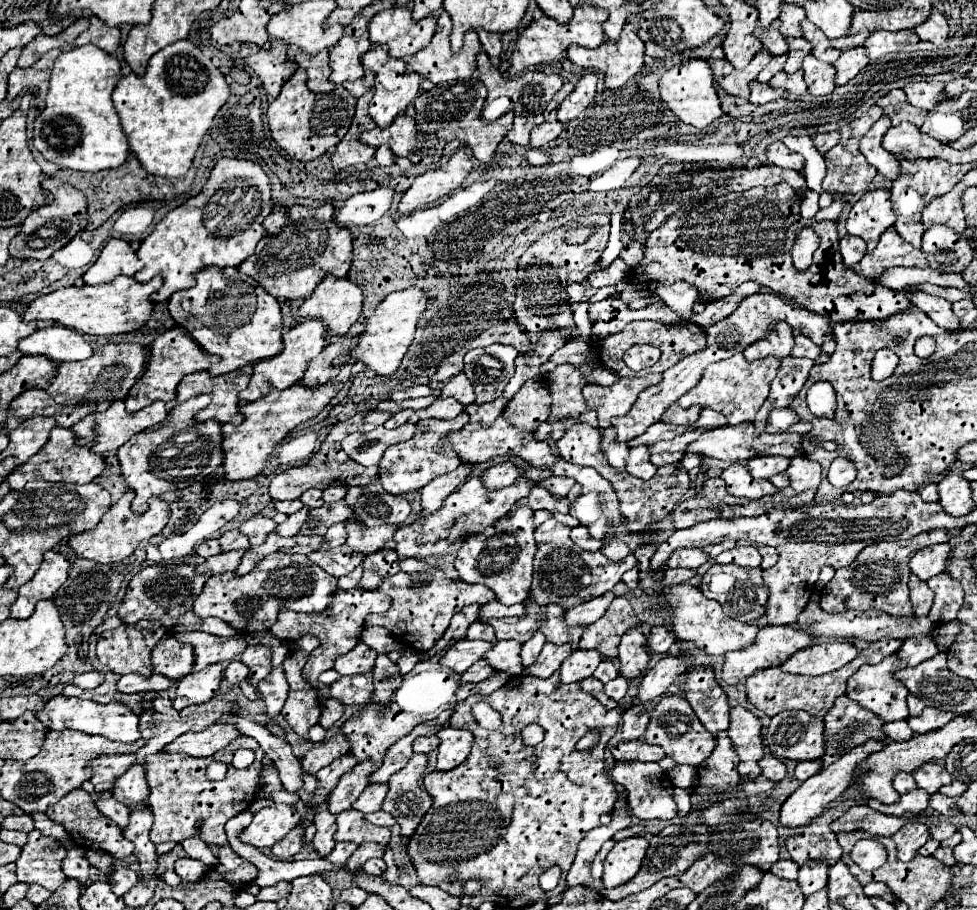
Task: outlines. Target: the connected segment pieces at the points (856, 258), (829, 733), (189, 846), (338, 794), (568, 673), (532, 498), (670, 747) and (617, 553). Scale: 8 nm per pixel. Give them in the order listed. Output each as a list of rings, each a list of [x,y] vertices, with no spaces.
[[[845,235],[841,239],[841,255],[843,255],[843,263],[847,267],[857,265],[865,255],[865,241],[861,241],[859,237],[853,237],[853,235]]]
[[[847,695],[839,697],[831,711],[823,719],[825,723],[825,755],[821,757],[823,769],[835,759],[843,755],[847,749],[855,749],[855,745],[863,745],[863,741],[875,739],[883,741],[887,735],[883,731],[885,721],[859,707],[859,703],[851,701]]]
[[[197,835],[185,839],[185,841],[181,843],[181,847],[187,851],[189,857],[195,857],[195,859],[203,861],[203,863],[209,865],[209,867],[217,867],[217,865],[219,865],[219,859],[213,857],[213,853],[211,853],[209,847],[205,845],[205,841],[203,841],[201,837],[197,837]]]
[[[361,761],[351,771],[347,771],[339,785],[331,791],[329,811],[341,813],[345,809],[351,809],[353,801],[363,793],[363,789],[369,785],[369,773],[373,771],[373,761]]]
[[[573,651],[561,665],[561,681],[563,683],[577,683],[585,677],[591,677],[597,665],[601,663],[601,655],[595,651]]]
[[[537,485],[537,493],[529,493],[525,499],[519,499],[515,505],[527,505],[533,511],[537,509],[547,509],[547,511],[559,511],[567,505],[567,499],[557,499],[555,495],[551,495],[549,491],[545,491],[543,487]]]
[[[665,695],[651,711],[651,719],[649,725],[645,729],[643,739],[647,743],[653,745],[661,745],[665,749],[665,753],[675,759],[677,763],[685,763],[685,765],[701,765],[715,749],[717,741],[711,733],[707,733],[707,729],[703,729],[701,721],[695,717],[695,711],[691,709],[691,705],[679,697],[679,695]]]
[[[613,539],[611,543],[607,543],[607,545],[601,547],[601,553],[603,553],[607,559],[611,559],[611,561],[621,561],[621,559],[625,559],[625,557],[629,555],[629,547],[627,547],[625,543]]]

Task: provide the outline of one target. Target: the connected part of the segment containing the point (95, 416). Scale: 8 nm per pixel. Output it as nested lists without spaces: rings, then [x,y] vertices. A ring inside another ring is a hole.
[[[115,401],[115,403],[111,403],[111,407],[105,413],[91,413],[73,427],[75,443],[87,445],[91,449],[91,453],[97,453],[101,457],[109,457],[121,445],[125,445],[133,435],[161,423],[165,417],[167,417],[167,405],[163,401],[155,401],[155,403],[143,407],[141,411],[135,411],[135,413],[127,413],[123,401]]]

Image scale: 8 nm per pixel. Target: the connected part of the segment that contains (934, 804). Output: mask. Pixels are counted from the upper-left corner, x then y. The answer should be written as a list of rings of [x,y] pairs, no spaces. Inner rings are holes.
[[[935,793],[929,799],[929,809],[941,815],[959,815],[959,807],[955,803],[955,799],[943,795],[943,793]]]

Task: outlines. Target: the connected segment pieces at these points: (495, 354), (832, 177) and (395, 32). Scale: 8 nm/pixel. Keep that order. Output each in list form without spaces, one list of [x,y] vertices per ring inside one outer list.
[[[489,345],[489,347],[473,349],[473,351],[469,351],[465,355],[465,369],[463,369],[463,373],[471,381],[471,385],[475,389],[475,395],[477,395],[473,405],[483,405],[487,401],[493,401],[505,389],[505,385],[513,377],[513,371],[515,371],[513,361],[515,361],[517,355],[519,353],[511,345]]]
[[[873,105],[869,107],[859,119],[851,121],[849,125],[845,125],[841,129],[841,139],[839,143],[825,153],[825,163],[827,163],[827,175],[823,179],[823,191],[829,191],[829,193],[861,193],[869,187],[869,183],[873,181],[873,177],[877,175],[877,169],[871,167],[865,159],[865,155],[859,151],[859,139],[869,131],[869,127],[873,125],[873,121],[877,121],[879,117],[883,115],[883,109],[879,105]]]
[[[387,9],[377,13],[369,23],[369,35],[373,45],[383,45],[389,57],[405,59],[431,43],[435,33],[435,19],[427,17],[415,23],[409,9]]]

